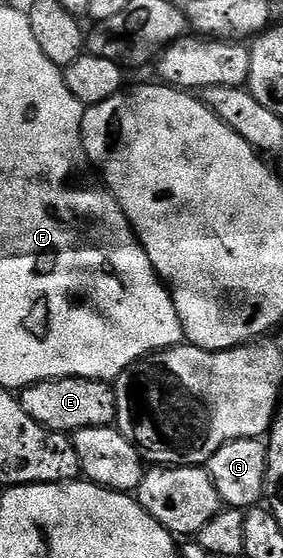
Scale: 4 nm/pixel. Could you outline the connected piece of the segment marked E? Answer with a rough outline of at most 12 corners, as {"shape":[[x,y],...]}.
{"shape":[[62,377],[18,394],[29,419],[73,435],[115,425],[105,381]]}

